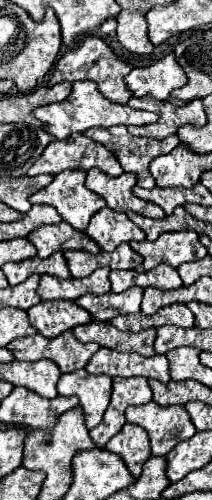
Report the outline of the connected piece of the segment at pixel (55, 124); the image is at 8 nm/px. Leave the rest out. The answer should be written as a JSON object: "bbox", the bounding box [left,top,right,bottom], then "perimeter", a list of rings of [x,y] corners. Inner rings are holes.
{"bbox":[34,82,160,140],"perimeter":[[[74,82],[72,84],[72,94],[58,104],[48,104],[48,106],[40,106],[34,110],[34,116],[44,122],[44,130],[48,130],[54,138],[64,140],[74,132],[86,132],[88,128],[112,128],[116,124],[124,124],[124,126],[146,126],[146,124],[154,124],[158,122],[160,116],[156,116],[154,112],[144,112],[144,110],[134,110],[130,106],[120,106],[116,102],[110,102],[108,98],[104,98],[94,82]]]}

